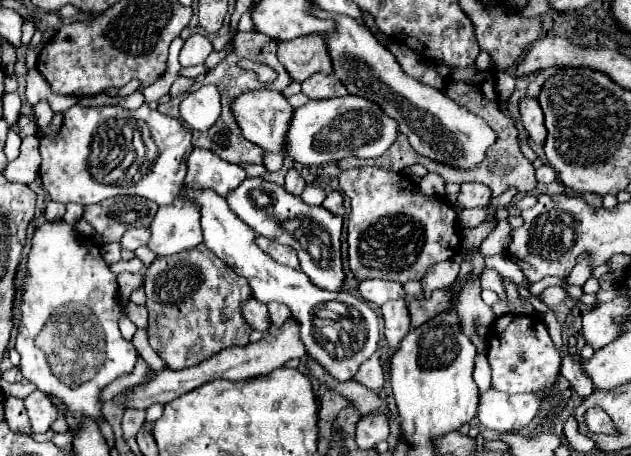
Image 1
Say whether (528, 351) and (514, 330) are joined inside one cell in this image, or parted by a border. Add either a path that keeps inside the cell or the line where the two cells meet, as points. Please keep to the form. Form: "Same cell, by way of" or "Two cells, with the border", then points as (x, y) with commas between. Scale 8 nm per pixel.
Same cell, by way of (523, 341)

